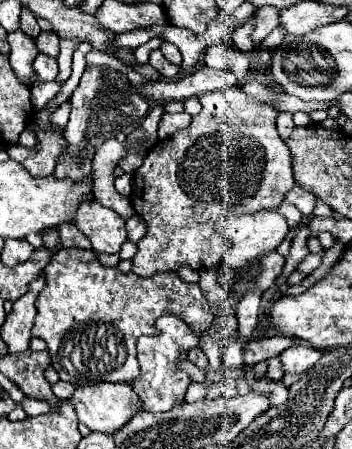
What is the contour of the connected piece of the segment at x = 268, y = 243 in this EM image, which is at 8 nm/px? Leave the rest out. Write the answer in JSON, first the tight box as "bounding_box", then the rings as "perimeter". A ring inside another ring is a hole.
{"bounding_box":[214,210,288,268],"perimeter":[[[260,210],[256,214],[242,214],[242,216],[222,216],[214,230],[222,236],[226,236],[232,244],[230,252],[226,254],[224,258],[224,264],[230,266],[230,268],[244,268],[256,260],[260,260],[264,254],[276,250],[276,246],[286,238],[288,234],[288,224],[286,224],[286,218],[278,212],[272,212],[272,210]]]}

